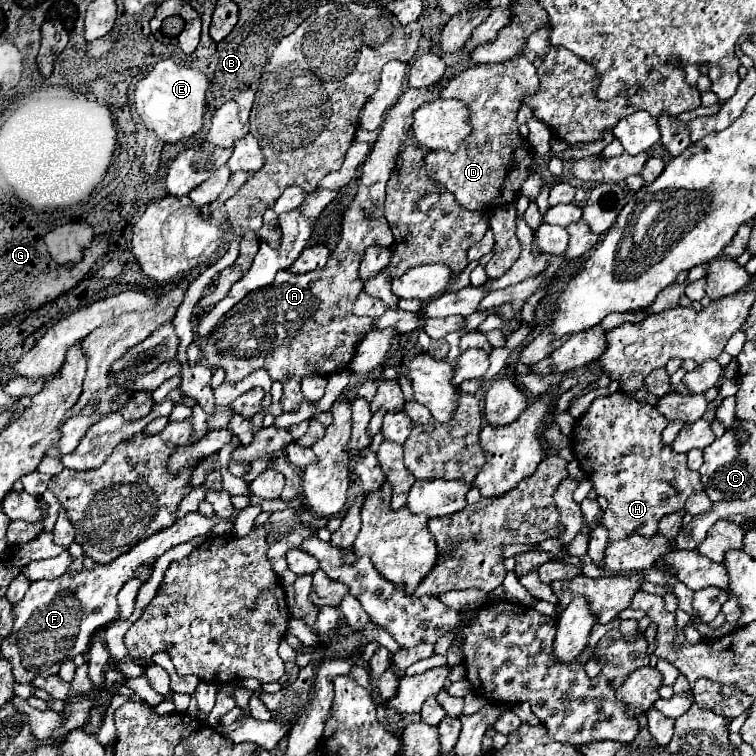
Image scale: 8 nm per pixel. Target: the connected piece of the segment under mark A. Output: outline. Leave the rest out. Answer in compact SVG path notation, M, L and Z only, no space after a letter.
M444 76L444 80L432 88L406 88L386 114L382 132L362 166L358 194L342 218L342 238L336 250L330 254L328 264L320 270L300 276L280 270L270 286L250 292L228 314L224 314L222 322L218 322L218 326L206 338L202 344L204 358L210 366L224 368L228 382L238 382L250 372L266 368L272 380L280 380L284 384L280 402L284 410L290 412L296 410L298 402L302 400L300 382L304 376L326 376L348 366L360 336L364 336L372 326L372 318L358 318L352 314L352 306L362 290L362 282L358 280L360 260L366 248L390 246L394 242L384 218L388 178L394 172L396 156L412 130L414 108L424 102L438 100L446 82L448 76Z

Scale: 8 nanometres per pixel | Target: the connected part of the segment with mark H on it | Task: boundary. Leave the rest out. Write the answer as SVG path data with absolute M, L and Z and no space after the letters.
M620 392L596 398L588 412L574 422L574 454L594 490L602 492L608 500L608 508L602 516L602 526L608 530L610 542L628 538L632 532L652 536L662 516L682 510L688 496L702 492L700 474L686 466L686 454L672 452L672 446L662 442L662 430L666 426L668 420L658 412L656 406L638 402Z

